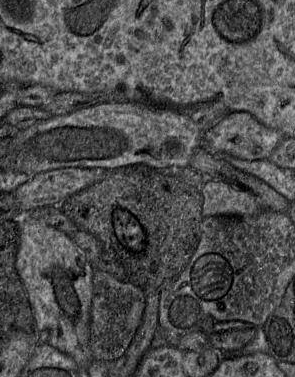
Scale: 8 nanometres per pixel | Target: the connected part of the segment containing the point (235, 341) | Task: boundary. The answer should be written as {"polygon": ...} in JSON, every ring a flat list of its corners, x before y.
{"polygon":[[241,321,215,322,213,324,213,328,217,324,229,325,229,330,220,331,220,332,212,332,209,335,207,335,211,348,219,352,232,352,232,351,243,348,254,338,256,334,256,329,257,329,257,327,254,326,253,324,245,323]]}

